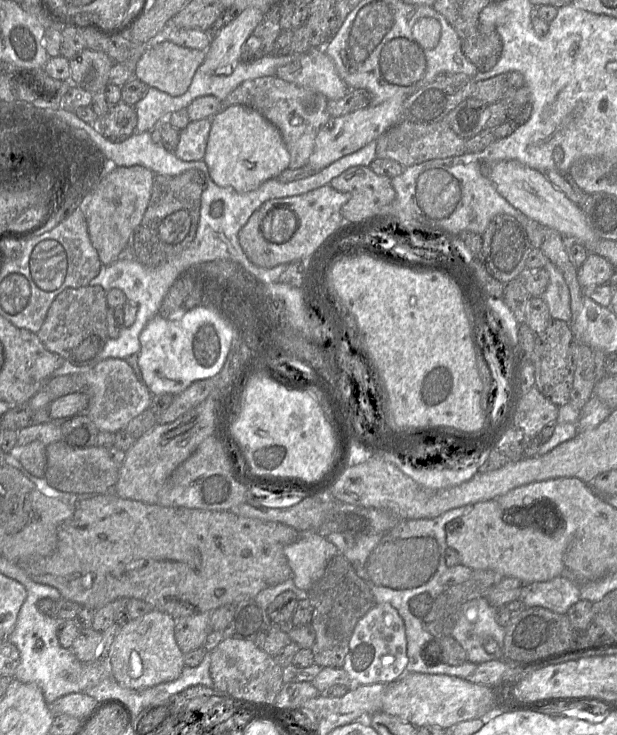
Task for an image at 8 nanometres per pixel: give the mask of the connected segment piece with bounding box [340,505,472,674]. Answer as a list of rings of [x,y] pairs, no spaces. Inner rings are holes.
[[[471,506],[453,508],[431,519],[403,520],[389,531],[376,535],[354,537],[354,546],[340,553],[369,587],[375,603],[391,604],[402,617],[407,638],[408,664],[406,673],[435,673],[429,669],[443,667],[442,662],[437,665],[425,663],[423,649],[427,646],[426,644],[434,641],[435,637],[424,629],[422,618],[411,612],[409,602],[421,593],[428,593],[435,599],[449,587],[442,584],[442,575],[448,568],[445,563],[445,551],[448,548],[445,526],[453,519],[468,513]]]

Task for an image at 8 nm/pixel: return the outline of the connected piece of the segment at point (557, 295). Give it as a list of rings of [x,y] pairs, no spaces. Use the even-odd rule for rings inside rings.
[[[548,261],[543,267],[549,274],[549,284],[541,296],[548,305],[552,319],[571,321],[570,292],[561,271]]]

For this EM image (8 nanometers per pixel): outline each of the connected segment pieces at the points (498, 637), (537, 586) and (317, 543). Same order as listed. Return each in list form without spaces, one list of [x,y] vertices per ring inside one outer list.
[[[476,598],[466,602],[461,607],[461,612],[450,634],[467,653],[467,661],[481,664],[496,659],[495,655],[488,654],[484,647],[485,638],[493,638],[496,642],[504,640],[505,627],[497,623],[498,609],[489,604],[486,598]]]
[[[557,576],[548,581],[525,585],[518,600],[527,607],[543,607],[566,614],[580,599],[580,585],[566,577]]]
[[[317,531],[301,534],[299,540],[284,547],[284,554],[296,587],[309,591],[339,552],[333,543]]]

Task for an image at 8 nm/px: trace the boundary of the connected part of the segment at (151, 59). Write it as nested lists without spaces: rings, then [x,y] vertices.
[[[158,39],[149,44],[141,54],[134,77],[148,87],[156,88],[171,96],[180,96],[189,88],[198,67],[204,62],[206,51],[178,46],[168,40]]]

